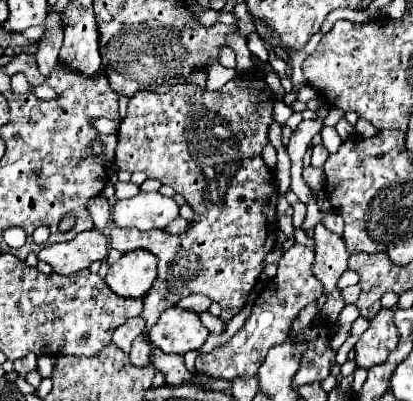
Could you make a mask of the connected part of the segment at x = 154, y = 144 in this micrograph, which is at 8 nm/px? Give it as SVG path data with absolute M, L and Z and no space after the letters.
M255 69L247 75L239 73L219 91L205 91L197 85L181 83L171 87L171 91L165 95L139 91L129 99L127 115L117 131L117 171L143 171L147 177L157 179L163 185L171 185L195 211L195 217L183 235L173 235L161 229L139 231L119 227L109 233L109 243L113 249L121 253L147 249L159 259L159 275L145 297L145 307L141 313L141 317L147 321L145 333L153 327L153 323L167 307L193 293L201 293L217 301L223 307L223 321L229 321L243 309L245 297L261 275L261 261L269 251L275 249L279 235L275 215L277 185L273 181L273 175L269 177L269 169L261 157L261 151L267 145L267 129L273 121L273 101L273 91L267 87L265 77L261 77Z

